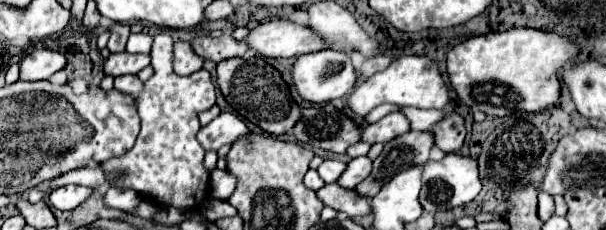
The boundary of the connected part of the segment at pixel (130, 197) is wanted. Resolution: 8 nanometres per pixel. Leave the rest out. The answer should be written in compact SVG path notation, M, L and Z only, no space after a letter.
M110 187L104 195L104 203L114 207L114 209L120 209L120 211L134 211L140 203L140 195L134 193L134 191L122 191L122 189L116 189L116 187Z

